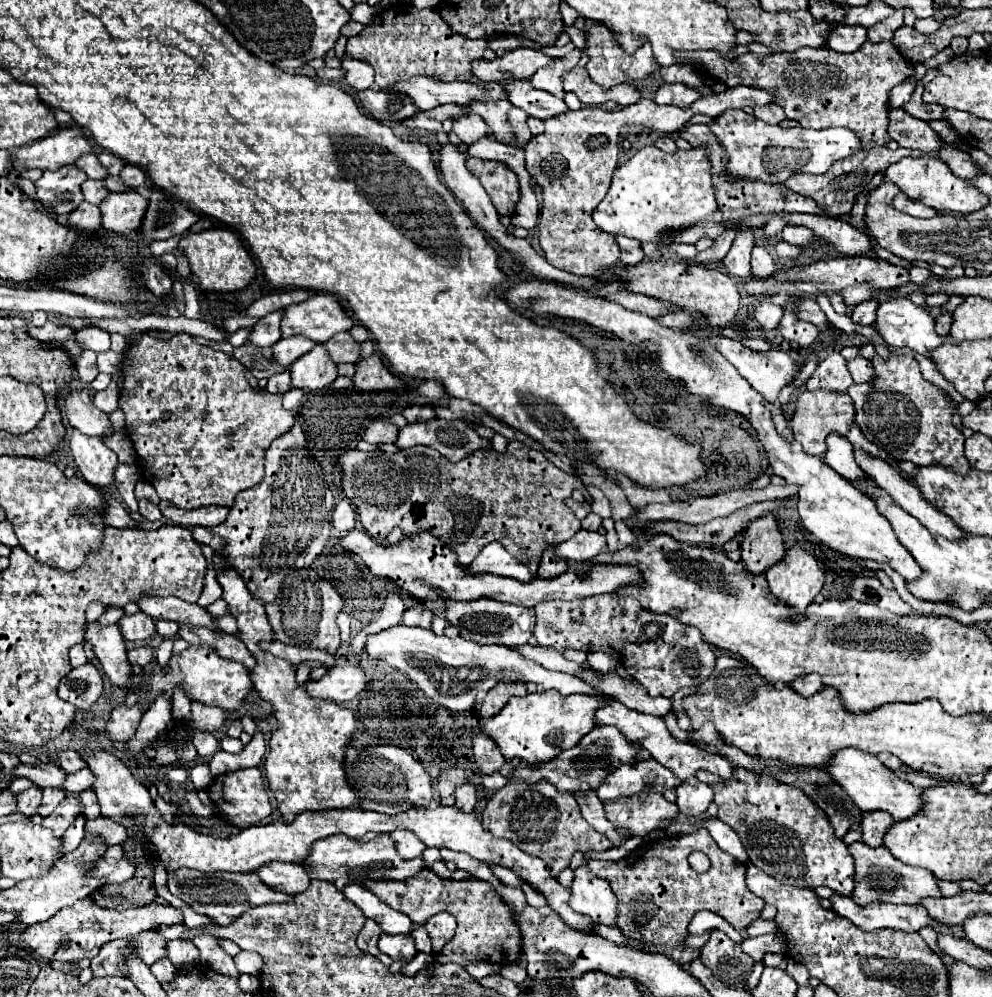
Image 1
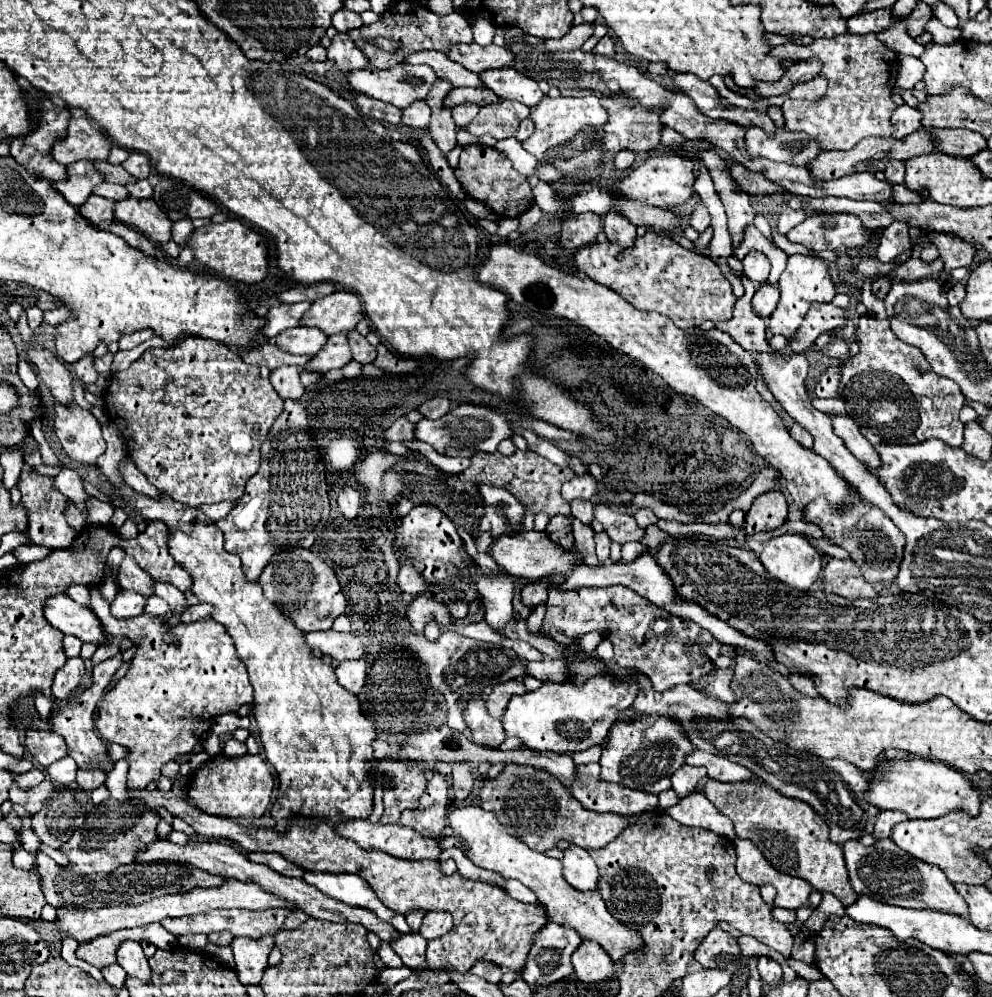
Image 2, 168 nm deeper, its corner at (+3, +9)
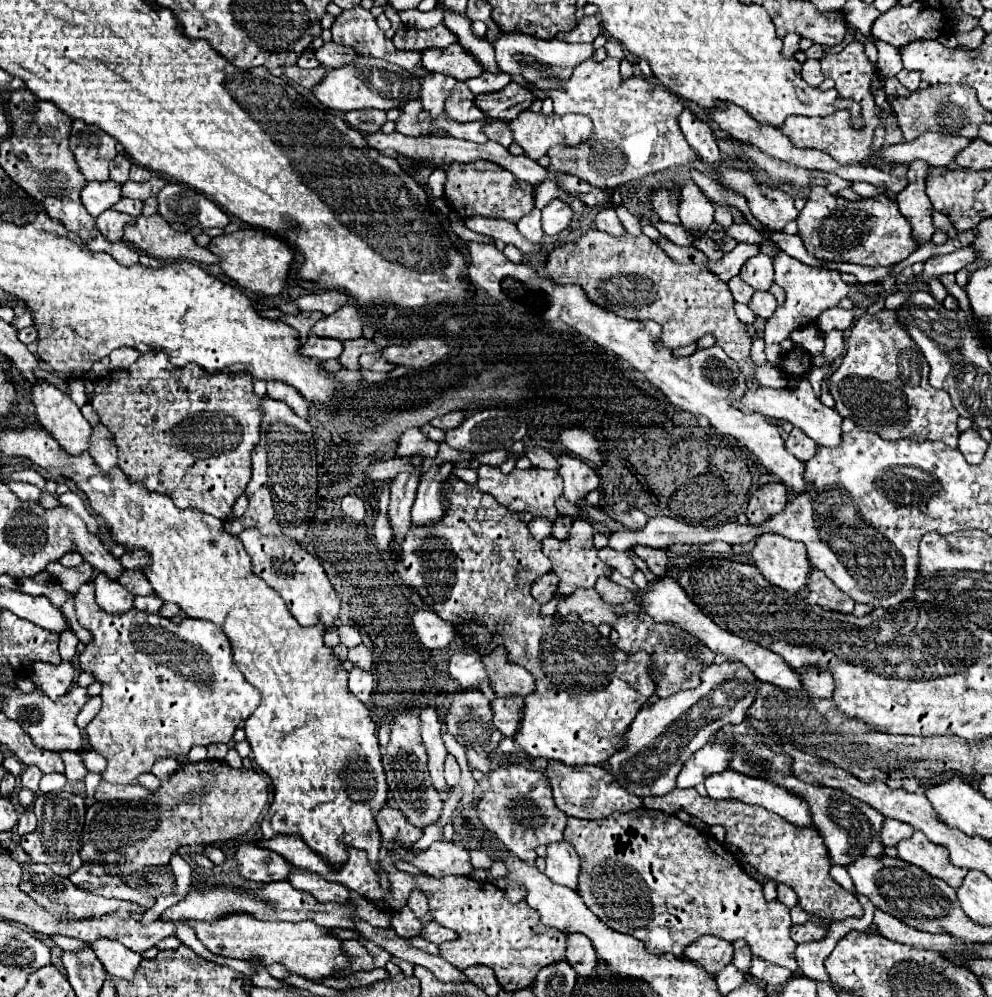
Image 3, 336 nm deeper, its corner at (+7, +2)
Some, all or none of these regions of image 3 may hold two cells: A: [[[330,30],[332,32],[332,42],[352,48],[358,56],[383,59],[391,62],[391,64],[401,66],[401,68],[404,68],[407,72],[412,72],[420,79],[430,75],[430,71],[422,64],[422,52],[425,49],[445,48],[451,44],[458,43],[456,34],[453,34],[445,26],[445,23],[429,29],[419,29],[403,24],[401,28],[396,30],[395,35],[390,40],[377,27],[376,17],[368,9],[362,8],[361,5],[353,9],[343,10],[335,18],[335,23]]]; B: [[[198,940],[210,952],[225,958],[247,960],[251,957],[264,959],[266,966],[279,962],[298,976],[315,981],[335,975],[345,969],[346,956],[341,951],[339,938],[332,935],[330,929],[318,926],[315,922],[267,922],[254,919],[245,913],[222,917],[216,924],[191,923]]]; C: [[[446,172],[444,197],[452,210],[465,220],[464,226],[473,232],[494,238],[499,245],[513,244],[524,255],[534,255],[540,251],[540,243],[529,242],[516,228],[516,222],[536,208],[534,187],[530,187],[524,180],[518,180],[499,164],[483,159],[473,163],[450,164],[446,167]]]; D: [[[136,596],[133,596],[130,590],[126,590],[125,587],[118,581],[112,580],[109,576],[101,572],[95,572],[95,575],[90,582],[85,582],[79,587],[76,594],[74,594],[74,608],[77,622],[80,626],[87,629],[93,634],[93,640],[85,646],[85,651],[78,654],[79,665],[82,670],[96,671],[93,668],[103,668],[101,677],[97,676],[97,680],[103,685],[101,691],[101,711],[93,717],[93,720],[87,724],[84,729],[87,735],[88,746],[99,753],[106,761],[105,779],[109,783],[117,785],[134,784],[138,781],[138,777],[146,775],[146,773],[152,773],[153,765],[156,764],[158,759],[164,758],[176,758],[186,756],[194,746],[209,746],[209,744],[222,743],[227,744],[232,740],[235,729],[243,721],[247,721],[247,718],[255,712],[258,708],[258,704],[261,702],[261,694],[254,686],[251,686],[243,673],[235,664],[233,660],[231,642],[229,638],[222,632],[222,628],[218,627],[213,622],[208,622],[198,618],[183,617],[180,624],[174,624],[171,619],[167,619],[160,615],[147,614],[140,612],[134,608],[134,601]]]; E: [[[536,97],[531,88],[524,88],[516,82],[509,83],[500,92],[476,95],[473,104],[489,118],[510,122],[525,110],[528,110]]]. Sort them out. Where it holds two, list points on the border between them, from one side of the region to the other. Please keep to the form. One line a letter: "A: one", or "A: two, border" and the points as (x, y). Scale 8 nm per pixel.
A: two, border (391, 40), (399, 49), (421, 52)
B: one
C: two, border (464, 219), (478, 214), (501, 218), (515, 223)
D: two, border (92, 581), (95, 601), (109, 614), (124, 614), (133, 606)
E: one

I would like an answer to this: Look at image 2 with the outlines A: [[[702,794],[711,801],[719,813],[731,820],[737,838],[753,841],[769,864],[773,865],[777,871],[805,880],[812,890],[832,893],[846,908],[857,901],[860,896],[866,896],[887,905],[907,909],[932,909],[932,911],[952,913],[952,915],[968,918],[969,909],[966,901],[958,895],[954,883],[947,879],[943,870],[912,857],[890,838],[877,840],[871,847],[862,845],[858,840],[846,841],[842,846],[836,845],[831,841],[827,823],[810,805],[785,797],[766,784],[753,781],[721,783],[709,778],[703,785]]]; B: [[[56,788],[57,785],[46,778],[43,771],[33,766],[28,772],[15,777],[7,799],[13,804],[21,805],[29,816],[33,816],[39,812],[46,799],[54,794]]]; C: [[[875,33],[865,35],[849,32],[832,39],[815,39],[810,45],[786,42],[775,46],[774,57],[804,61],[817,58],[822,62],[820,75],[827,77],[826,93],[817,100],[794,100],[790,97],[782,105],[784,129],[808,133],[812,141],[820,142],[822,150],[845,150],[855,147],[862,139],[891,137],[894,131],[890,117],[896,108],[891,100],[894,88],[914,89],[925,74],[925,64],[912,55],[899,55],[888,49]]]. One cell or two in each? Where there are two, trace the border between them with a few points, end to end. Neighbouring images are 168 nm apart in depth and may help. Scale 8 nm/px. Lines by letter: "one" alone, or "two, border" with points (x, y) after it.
A: two, border (842, 846), (843, 860), (849, 883), (859, 896)
B: two, border (45, 777), (40, 783), (31, 788), (22, 788), (15, 782)
C: two, border (898, 56), (897, 72), (896, 87)

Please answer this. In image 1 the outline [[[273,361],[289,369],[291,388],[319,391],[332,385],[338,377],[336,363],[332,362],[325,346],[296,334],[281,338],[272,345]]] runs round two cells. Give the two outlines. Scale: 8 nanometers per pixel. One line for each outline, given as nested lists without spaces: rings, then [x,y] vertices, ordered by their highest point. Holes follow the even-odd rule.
[[[299,334],[289,336],[288,338],[281,338],[271,347],[273,361],[283,366],[284,369],[289,369],[289,366],[295,360],[310,352],[316,345],[316,342],[313,342],[310,338],[301,337]]]
[[[317,344],[310,352],[289,366],[291,388],[319,391],[332,385],[338,377],[336,363],[332,362],[325,346]]]

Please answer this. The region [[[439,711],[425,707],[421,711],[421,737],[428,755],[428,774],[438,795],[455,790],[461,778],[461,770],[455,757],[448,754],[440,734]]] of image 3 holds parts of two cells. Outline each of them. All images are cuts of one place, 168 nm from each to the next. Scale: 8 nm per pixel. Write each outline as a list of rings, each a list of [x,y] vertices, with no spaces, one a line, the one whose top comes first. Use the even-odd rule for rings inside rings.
[[[425,707],[421,711],[421,737],[428,755],[428,774],[433,789],[438,795],[449,791],[444,775],[444,762],[448,756],[440,734],[439,711],[435,707]]]
[[[451,753],[448,754],[444,762],[444,775],[449,790],[455,790],[457,784],[459,784],[459,778],[461,778],[461,770],[455,757]]]

